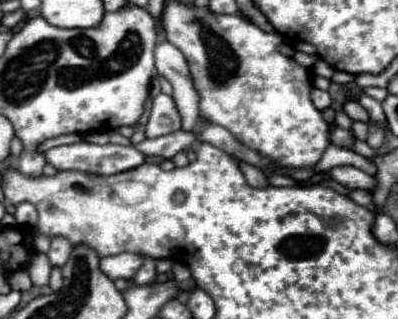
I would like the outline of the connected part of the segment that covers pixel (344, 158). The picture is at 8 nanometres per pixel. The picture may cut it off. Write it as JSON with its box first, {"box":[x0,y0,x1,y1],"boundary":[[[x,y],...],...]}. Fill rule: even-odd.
{"box":[315,145,377,175],"boundary":[[[329,145],[323,153],[323,157],[319,159],[319,163],[315,165],[317,171],[329,171],[331,167],[339,167],[339,165],[353,165],[357,169],[363,169],[369,175],[377,175],[377,167],[365,159],[363,155],[357,155],[355,151],[349,149],[341,149],[337,145]]]}

